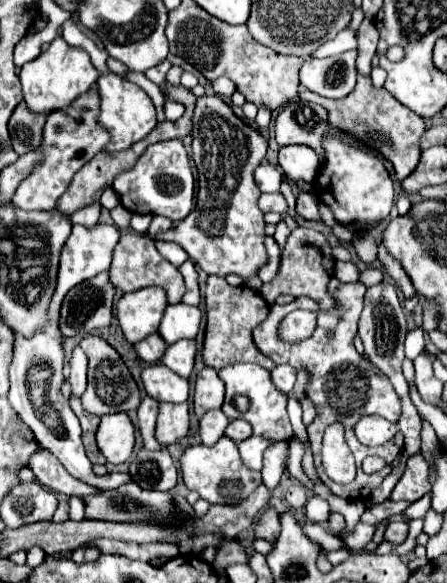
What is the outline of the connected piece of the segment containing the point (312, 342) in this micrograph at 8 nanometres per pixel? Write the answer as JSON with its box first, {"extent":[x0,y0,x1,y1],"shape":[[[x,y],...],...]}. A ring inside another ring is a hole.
{"extent":[253,277,403,499],"shape":[[[337,277],[331,279],[329,283],[329,293],[331,297],[337,297],[337,309],[335,311],[319,311],[319,305],[309,299],[309,297],[297,297],[293,303],[289,305],[271,305],[269,317],[265,319],[265,323],[257,325],[253,329],[253,343],[255,347],[267,355],[273,363],[281,365],[281,363],[289,363],[295,369],[307,369],[311,373],[311,383],[307,385],[307,397],[315,403],[317,407],[317,417],[313,419],[313,423],[307,427],[309,431],[309,441],[311,441],[311,451],[313,451],[313,459],[315,459],[315,469],[319,473],[319,477],[323,479],[325,485],[329,485],[329,489],[337,495],[337,497],[345,497],[345,499],[365,499],[369,495],[371,489],[379,487],[383,483],[383,479],[391,473],[391,463],[393,459],[403,451],[403,435],[397,435],[393,441],[385,443],[383,447],[365,447],[359,443],[359,439],[355,437],[355,423],[363,417],[363,415],[381,415],[389,421],[397,421],[401,415],[401,399],[395,393],[393,385],[389,383],[389,379],[385,379],[385,375],[381,375],[377,371],[377,367],[373,367],[373,363],[369,363],[369,359],[361,357],[353,345],[353,337],[357,335],[357,321],[363,309],[363,295],[365,295],[365,285],[359,283],[341,283]],[[295,309],[309,309],[317,313],[317,329],[313,333],[313,337],[309,341],[297,343],[297,345],[289,345],[277,339],[277,325],[279,321],[295,311]],[[327,329],[335,331],[335,337],[329,339],[327,337]],[[333,423],[341,423],[345,427],[345,441],[349,445],[349,449],[355,455],[355,463],[357,463],[357,477],[349,483],[349,485],[339,485],[335,481],[331,481],[321,465],[321,441],[323,441],[323,433],[329,425]],[[369,455],[377,455],[385,459],[385,467],[383,471],[375,471],[371,475],[365,475],[361,469],[361,463],[365,457]]]}

